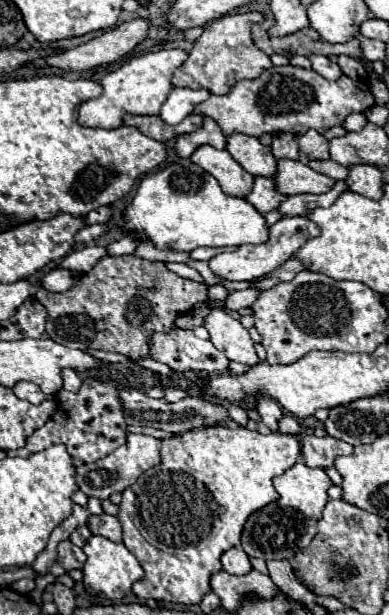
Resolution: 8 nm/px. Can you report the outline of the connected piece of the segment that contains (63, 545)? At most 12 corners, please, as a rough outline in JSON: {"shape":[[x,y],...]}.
{"shape":[[58,543],[58,561],[66,571],[82,569],[86,555],[74,543]]}

